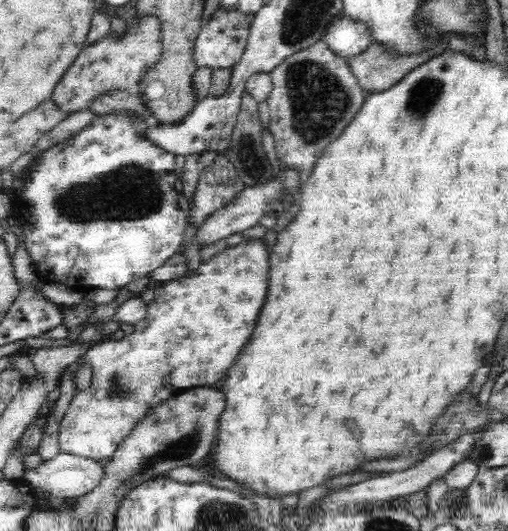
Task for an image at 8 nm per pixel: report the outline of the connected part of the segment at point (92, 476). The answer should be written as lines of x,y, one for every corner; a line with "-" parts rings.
59,452
48,460
42,460
36,468
25,468
19,481
24,482
30,489
34,489
49,498
73,500
80,495
92,492
101,476
102,467
98,461

